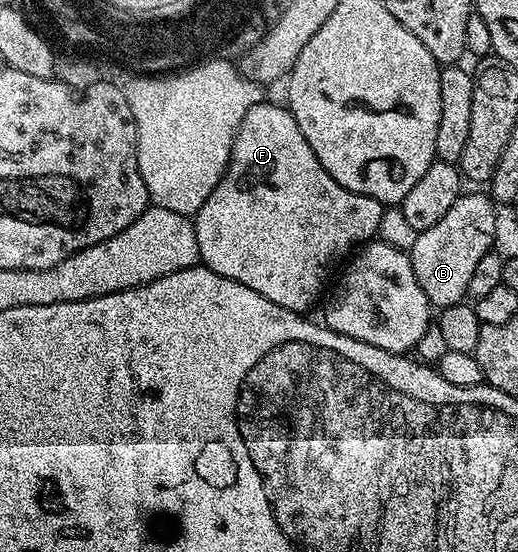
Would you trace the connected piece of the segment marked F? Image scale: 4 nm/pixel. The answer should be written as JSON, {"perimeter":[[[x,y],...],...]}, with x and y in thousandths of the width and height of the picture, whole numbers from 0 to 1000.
{"perimeter":[[[510,183],[473,205],[450,255],[438,312],[403,350],[396,371],[376,384],[373,402],[390,482],[427,502],[481,516],[488,531],[504,531],[527,553],[593,567],[622,531],[624,511],[647,475],[668,471],[687,449],[730,428],[741,380],[741,370],[726,361],[681,350],[635,321],[620,292],[612,292],[612,277],[589,255],[589,241],[581,241],[566,205],[552,192]]]}

